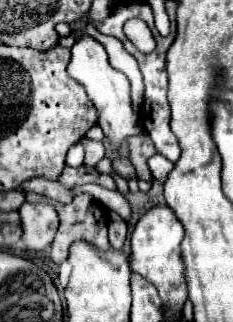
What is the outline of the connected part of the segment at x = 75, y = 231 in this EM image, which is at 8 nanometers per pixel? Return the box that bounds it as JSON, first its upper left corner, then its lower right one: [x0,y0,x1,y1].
[26,192,110,264]

